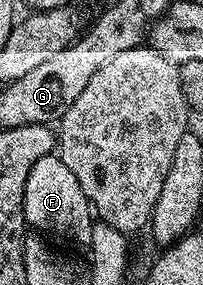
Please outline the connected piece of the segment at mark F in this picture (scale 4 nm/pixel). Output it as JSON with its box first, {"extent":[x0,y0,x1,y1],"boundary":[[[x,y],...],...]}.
{"extent":[21,152,95,243],"boundary":[[[56,152],[43,155],[43,159],[38,159],[35,167],[31,167],[23,187],[21,210],[25,216],[25,225],[38,234],[48,235],[50,238],[70,237],[71,240],[81,243],[87,243],[91,239],[95,214],[87,195],[83,195],[83,187],[79,187],[79,179],[75,179],[75,174]]]}

